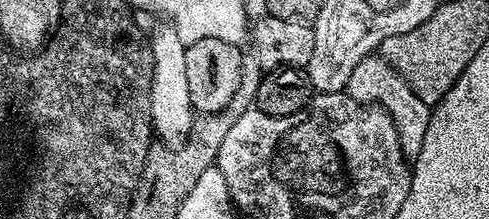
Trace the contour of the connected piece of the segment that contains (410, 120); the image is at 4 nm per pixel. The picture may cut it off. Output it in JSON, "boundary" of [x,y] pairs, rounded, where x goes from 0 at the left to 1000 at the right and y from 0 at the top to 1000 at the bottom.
{"boundary":[[[763,247],[732,283],[732,301],[724,301],[724,338],[716,338],[708,420],[734,470],[783,493],[812,584],[828,717],[849,721],[857,703],[851,676],[863,685],[863,630],[871,630],[871,575],[879,575],[883,493],[863,466],[863,447],[855,447],[847,411],[838,411],[834,379],[787,283],[783,256]]]}

